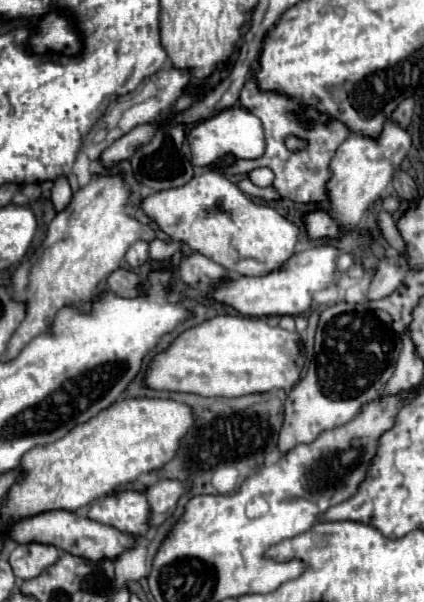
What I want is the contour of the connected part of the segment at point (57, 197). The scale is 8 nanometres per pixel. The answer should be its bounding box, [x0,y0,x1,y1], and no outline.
[51,178,73,212]

